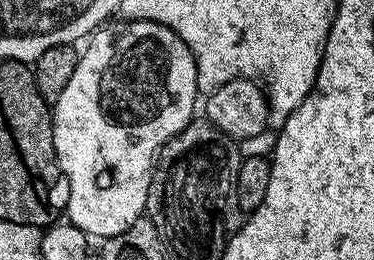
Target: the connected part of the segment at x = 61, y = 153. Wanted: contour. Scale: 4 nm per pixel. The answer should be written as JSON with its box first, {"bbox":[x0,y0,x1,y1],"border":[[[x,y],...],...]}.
{"bbox":[52,19,196,241],"border":[[[129,19],[127,21],[109,22],[92,32],[87,40],[88,48],[81,50],[80,60],[73,77],[67,82],[62,93],[57,97],[57,101],[52,107],[52,128],[54,129],[54,149],[56,150],[56,160],[60,163],[60,170],[68,175],[68,215],[67,222],[73,223],[78,229],[82,229],[89,237],[97,235],[101,241],[116,238],[123,231],[130,230],[137,221],[145,214],[148,205],[148,187],[154,181],[154,164],[158,158],[158,152],[175,135],[183,136],[189,130],[188,122],[192,119],[192,114],[196,111],[196,59],[190,53],[190,49],[166,25],[155,23],[149,19]]]}

